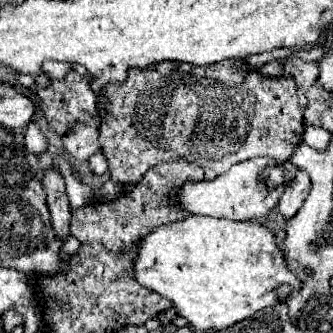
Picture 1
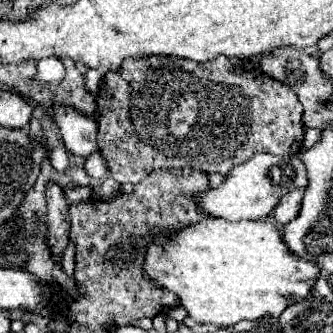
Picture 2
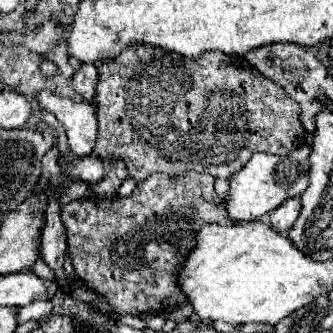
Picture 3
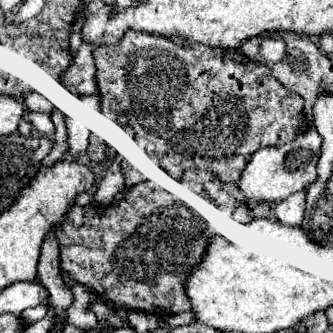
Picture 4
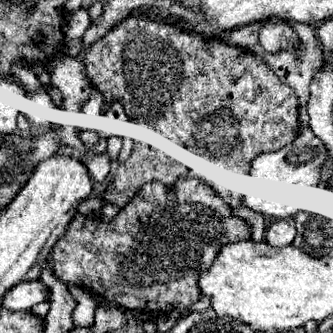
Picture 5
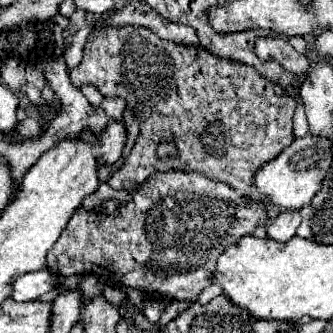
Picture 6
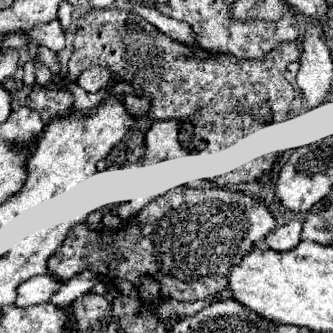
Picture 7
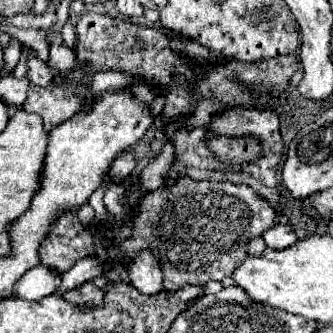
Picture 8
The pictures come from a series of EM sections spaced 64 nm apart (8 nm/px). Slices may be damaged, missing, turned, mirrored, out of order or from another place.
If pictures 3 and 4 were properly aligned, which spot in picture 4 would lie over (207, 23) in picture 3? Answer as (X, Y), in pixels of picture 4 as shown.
(208, 21)

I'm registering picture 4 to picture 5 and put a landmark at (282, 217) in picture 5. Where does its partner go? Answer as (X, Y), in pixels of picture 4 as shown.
(292, 197)

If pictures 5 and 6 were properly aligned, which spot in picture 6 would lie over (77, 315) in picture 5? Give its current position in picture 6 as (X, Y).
(81, 305)

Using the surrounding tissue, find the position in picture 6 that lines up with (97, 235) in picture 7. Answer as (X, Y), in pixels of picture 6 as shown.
(93, 223)

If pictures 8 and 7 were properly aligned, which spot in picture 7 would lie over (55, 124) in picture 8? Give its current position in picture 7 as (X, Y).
(52, 116)

